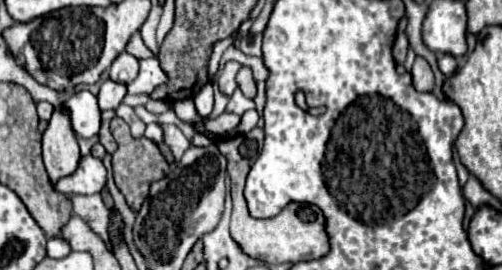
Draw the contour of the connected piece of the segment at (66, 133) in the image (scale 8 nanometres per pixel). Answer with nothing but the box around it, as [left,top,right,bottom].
[43,104,79,182]

